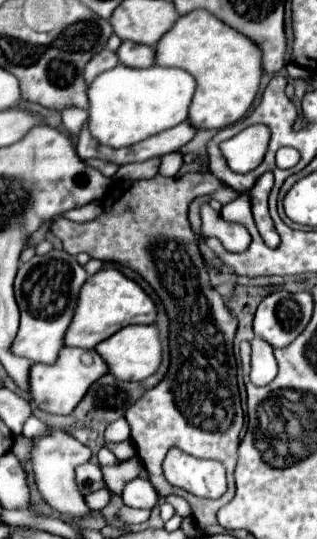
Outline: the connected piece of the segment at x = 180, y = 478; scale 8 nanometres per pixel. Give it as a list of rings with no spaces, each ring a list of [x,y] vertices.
[[[170,449],[164,459],[164,477],[196,497],[218,499],[224,493],[224,465],[218,461],[202,461],[180,449]]]

